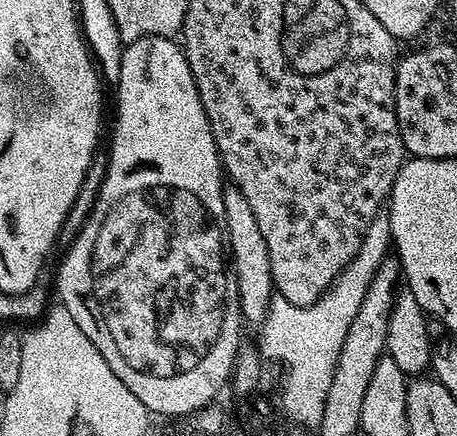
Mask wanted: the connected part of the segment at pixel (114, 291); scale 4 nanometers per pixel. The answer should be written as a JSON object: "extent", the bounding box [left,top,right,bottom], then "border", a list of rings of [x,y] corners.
{"extent":[58,36,241,415],"border":[[[145,36],[135,42],[126,43],[123,47],[121,72],[117,83],[119,89],[119,119],[115,122],[115,139],[111,142],[111,159],[107,162],[107,175],[99,186],[99,195],[95,198],[95,207],[87,218],[87,223],[79,230],[75,243],[67,250],[63,263],[59,266],[58,301],[73,316],[73,324],[89,336],[93,348],[105,356],[105,364],[145,404],[152,415],[155,414],[188,414],[194,415],[204,406],[212,405],[219,394],[219,389],[228,385],[233,368],[235,353],[241,341],[239,326],[239,297],[235,271],[229,268],[229,247],[227,229],[225,228],[225,204],[223,187],[225,171],[221,165],[219,149],[213,140],[201,96],[195,87],[195,77],[189,68],[189,60],[183,55],[182,45],[174,37]]]}

